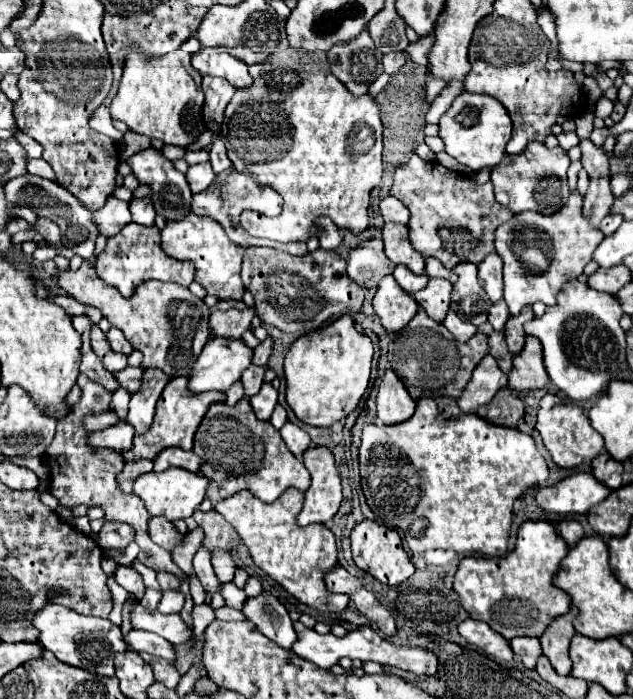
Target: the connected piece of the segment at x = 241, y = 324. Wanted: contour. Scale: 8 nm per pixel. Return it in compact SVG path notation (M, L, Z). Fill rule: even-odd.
M245 307L243 311L231 309L231 311L213 311L211 313L211 331L215 337L233 337L241 339L243 331L251 327L251 319L255 315L253 307Z

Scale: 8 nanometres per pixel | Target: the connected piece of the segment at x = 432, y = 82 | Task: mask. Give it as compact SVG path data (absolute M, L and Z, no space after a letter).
M427 71L425 83L427 83L427 99L429 99L429 101L433 101L433 99L439 95L439 91L447 85L443 79L433 79L433 75L429 75L429 71Z

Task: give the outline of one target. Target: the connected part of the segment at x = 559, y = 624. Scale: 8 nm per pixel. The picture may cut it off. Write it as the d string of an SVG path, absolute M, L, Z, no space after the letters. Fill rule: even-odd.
M571 607L569 613L553 619L553 623L545 629L545 633L539 637L543 655L551 661L553 669L559 675L569 675L571 673L571 657L569 657L569 641L575 635L573 629L573 619L577 617L577 607Z

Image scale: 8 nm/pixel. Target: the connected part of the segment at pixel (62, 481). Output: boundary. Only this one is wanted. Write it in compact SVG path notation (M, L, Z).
M79 375L77 385L81 387L81 399L75 403L73 411L61 419L57 423L57 433L55 439L51 441L51 445L47 447L47 457L45 463L49 465L49 491L51 495L55 495L59 499L59 505L63 507L77 507L77 505L99 505L105 511L105 521L121 521L127 523L135 529L135 543L139 545L139 555L137 559L155 569L155 571L169 571L175 573L179 577L179 581L187 579L187 575L171 561L169 551L165 551L163 547L157 547L149 535L147 535L147 521L149 521L149 513L145 509L145 505L141 503L141 499L137 495L125 495L119 491L117 487L117 475L121 473L125 461L121 455L117 455L115 451L109 449L91 449L87 445L87 431L83 429L83 417L87 413L93 411L107 411L109 403L111 403L111 393L101 387L99 383L91 381L87 375Z

